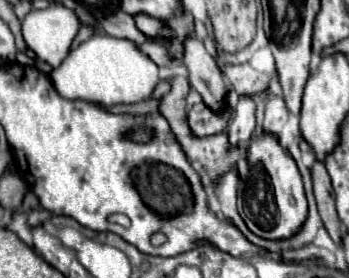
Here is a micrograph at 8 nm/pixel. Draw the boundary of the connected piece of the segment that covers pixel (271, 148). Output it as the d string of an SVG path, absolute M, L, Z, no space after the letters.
M262 132L250 140L248 148L250 174L238 186L238 212L248 228L262 238L290 238L298 226L306 220L306 196L302 176L294 158L280 146L278 138L270 132Z

